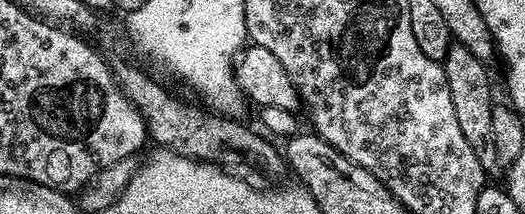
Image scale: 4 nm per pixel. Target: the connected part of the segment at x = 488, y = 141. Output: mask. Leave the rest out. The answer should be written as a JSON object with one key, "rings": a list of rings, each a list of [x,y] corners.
{"rings":[[[456,43],[450,44],[443,62],[447,75],[447,87],[451,91],[451,104],[455,106],[455,119],[467,138],[471,151],[475,151],[475,159],[485,169],[486,174],[493,175],[499,169],[495,155],[495,142],[491,132],[491,115],[495,98],[493,98],[493,85],[489,82],[489,73],[486,62],[475,59],[467,47]]]}

